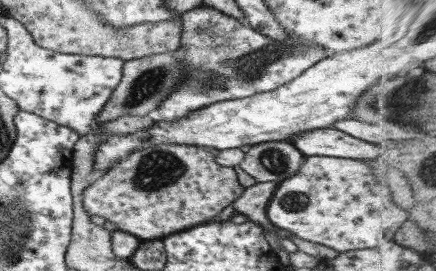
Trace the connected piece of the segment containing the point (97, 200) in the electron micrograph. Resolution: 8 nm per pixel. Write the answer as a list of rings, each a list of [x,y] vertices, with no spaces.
[[[157,144],[129,153],[123,162],[119,161],[99,180],[95,180],[83,189],[81,202],[89,216],[92,214],[102,216],[105,221],[117,224],[121,232],[141,241],[162,240],[171,234],[212,220],[222,208],[231,204],[243,192],[243,189],[231,167],[223,167],[215,163],[214,152],[211,150],[183,144]]]

